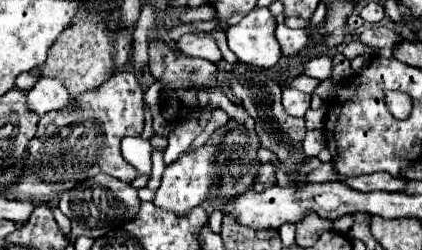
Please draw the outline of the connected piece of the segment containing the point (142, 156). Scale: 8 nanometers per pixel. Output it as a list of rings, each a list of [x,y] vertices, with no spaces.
[[[125,137],[121,141],[121,153],[141,175],[151,173],[151,143],[141,137]]]

